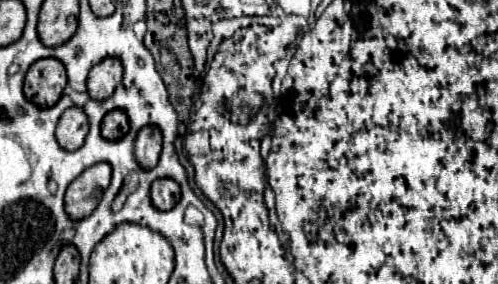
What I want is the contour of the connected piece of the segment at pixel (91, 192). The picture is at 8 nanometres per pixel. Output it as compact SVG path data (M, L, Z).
M101 162L75 178L65 192L65 212L71 220L87 218L99 204L111 180L111 166Z

